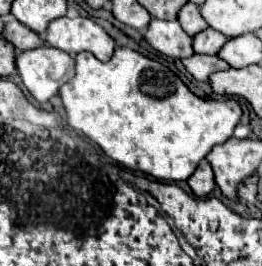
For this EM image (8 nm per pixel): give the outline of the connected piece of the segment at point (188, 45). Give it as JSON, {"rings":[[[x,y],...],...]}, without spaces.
{"rings":[[[151,20],[145,40],[159,50],[165,56],[171,58],[189,58],[193,56],[193,38],[185,34],[179,22],[167,22],[167,20]]]}

